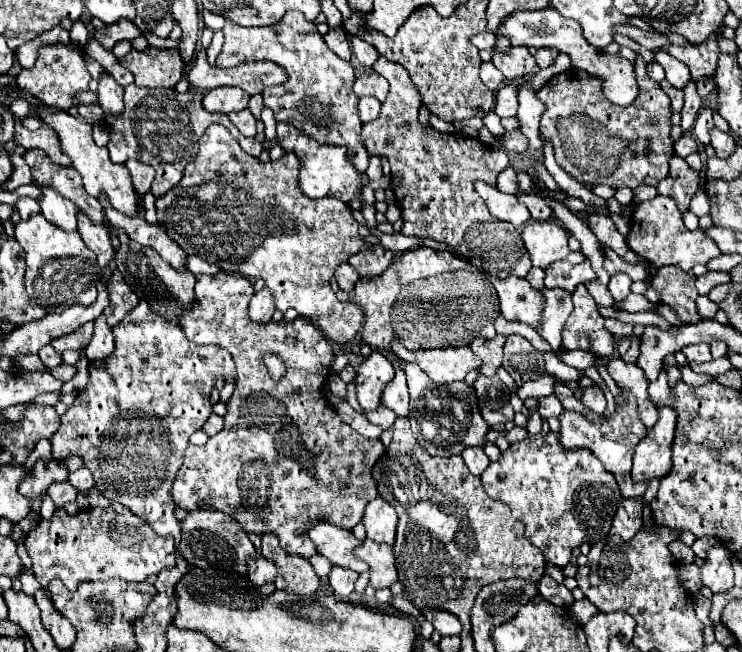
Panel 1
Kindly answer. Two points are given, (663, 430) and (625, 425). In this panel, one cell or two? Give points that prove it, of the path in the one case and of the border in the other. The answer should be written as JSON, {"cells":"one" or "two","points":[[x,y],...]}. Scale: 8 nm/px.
{"cells":"two","points":[[647,429],[646,436],[638,443],[638,445],[635,446],[631,476],[633,477],[633,480],[635,482],[643,482],[647,480],[650,481]]}

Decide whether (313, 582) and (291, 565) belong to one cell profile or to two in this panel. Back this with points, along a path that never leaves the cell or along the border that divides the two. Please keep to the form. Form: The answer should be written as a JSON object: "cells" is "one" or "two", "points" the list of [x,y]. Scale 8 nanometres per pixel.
{"cells":"one","points":[[302,574]]}

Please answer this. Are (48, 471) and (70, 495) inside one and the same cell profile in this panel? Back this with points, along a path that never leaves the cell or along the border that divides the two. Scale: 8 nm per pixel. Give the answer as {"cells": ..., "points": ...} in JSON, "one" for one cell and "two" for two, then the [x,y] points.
{"cells":"two","points":[[45,496],[48,487],[53,482],[68,480]]}

